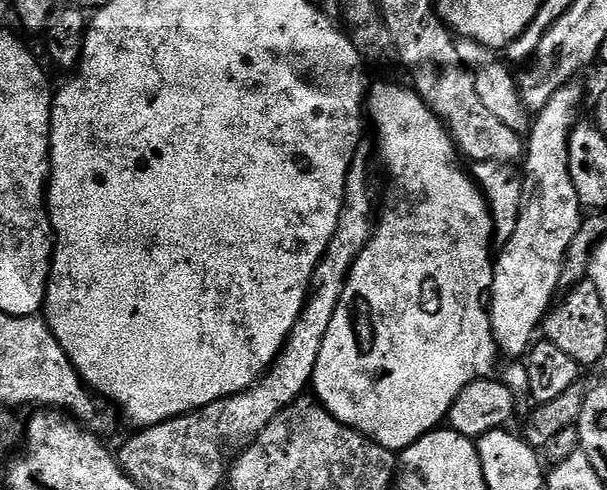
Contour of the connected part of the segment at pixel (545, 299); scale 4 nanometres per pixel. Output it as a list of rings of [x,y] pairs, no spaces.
[[[569,82],[561,86],[558,94],[554,94],[554,98],[550,98],[550,102],[546,104],[541,112],[535,113],[534,119],[531,121],[530,127],[526,133],[526,147],[522,157],[522,165],[524,164],[524,172],[522,168],[522,202],[520,203],[520,213],[518,214],[518,226],[514,226],[512,236],[503,241],[501,250],[495,257],[492,265],[492,286],[490,289],[490,315],[492,317],[492,333],[496,339],[496,347],[501,353],[504,352],[508,358],[520,358],[531,349],[534,343],[534,337],[537,335],[538,329],[543,325],[544,317],[548,315],[549,308],[552,307],[557,299],[558,293],[561,291],[560,279],[562,278],[562,266],[566,258],[566,250],[570,250],[570,242],[574,242],[574,234],[578,234],[580,222],[582,219],[582,205],[578,198],[578,190],[574,190],[574,178],[570,178],[570,162],[568,161],[568,143],[572,137],[572,131],[576,128],[580,116],[580,99],[583,98],[584,92],[579,88],[579,83]]]

